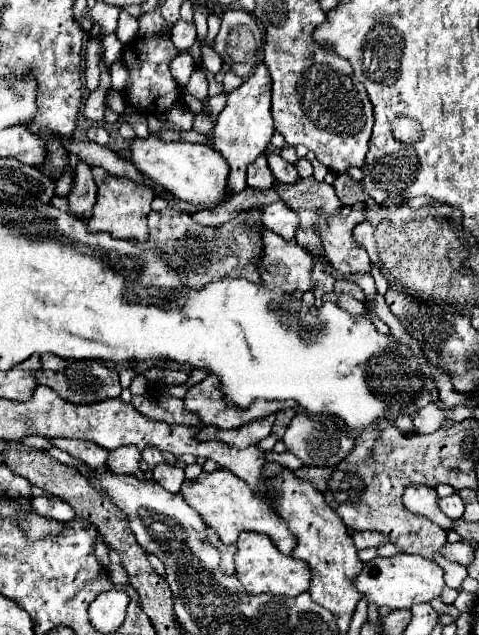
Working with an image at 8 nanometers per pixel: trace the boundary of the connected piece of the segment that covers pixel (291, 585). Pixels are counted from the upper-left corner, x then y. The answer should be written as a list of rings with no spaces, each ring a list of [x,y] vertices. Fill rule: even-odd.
[[[244,532],[240,534],[236,552],[236,578],[242,582],[248,594],[262,594],[270,592],[276,596],[294,598],[310,588],[310,570],[308,564],[302,560],[294,560],[292,556],[284,556],[266,534],[258,532]]]

